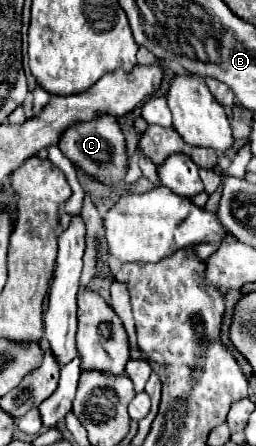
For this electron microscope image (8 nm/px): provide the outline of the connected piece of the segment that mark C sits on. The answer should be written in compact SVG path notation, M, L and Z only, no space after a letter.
M98 117L96 121L78 123L72 125L72 129L66 129L66 133L60 139L62 153L84 173L94 177L102 183L118 183L128 173L128 153L126 153L126 139L116 123L116 117Z

